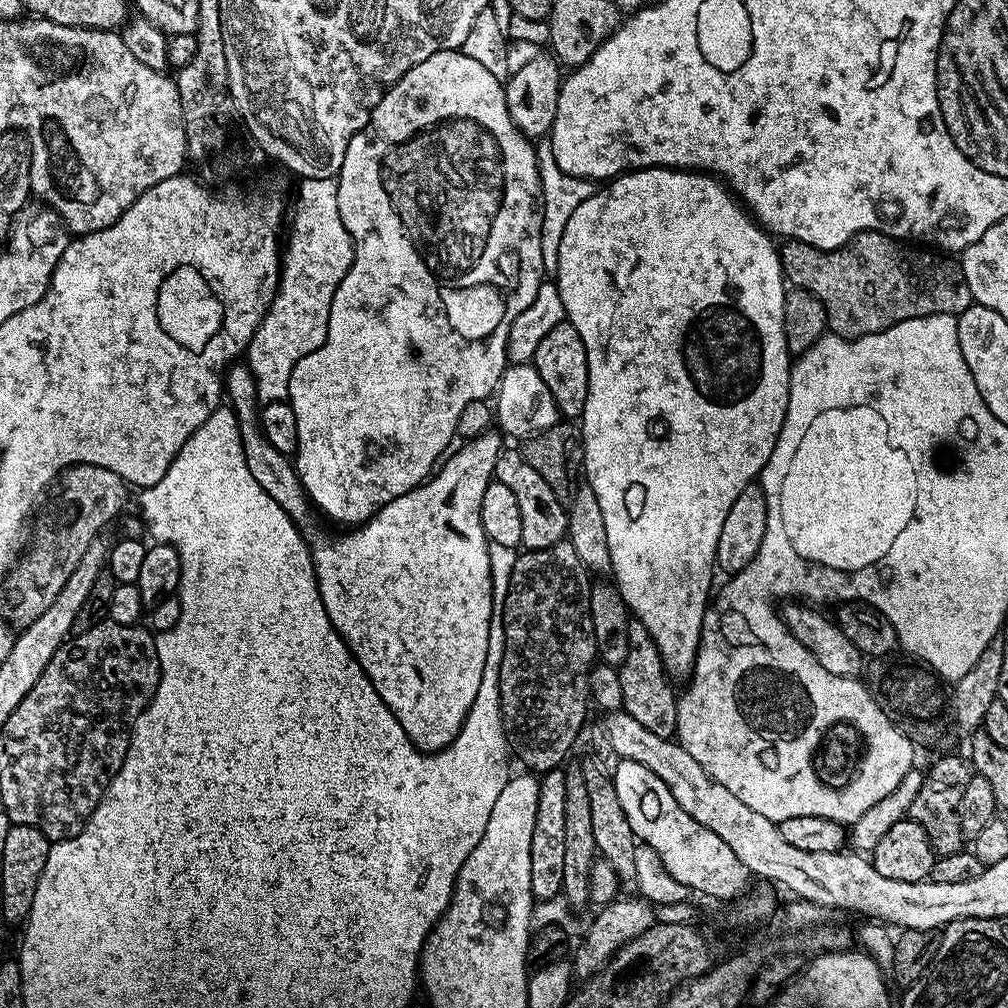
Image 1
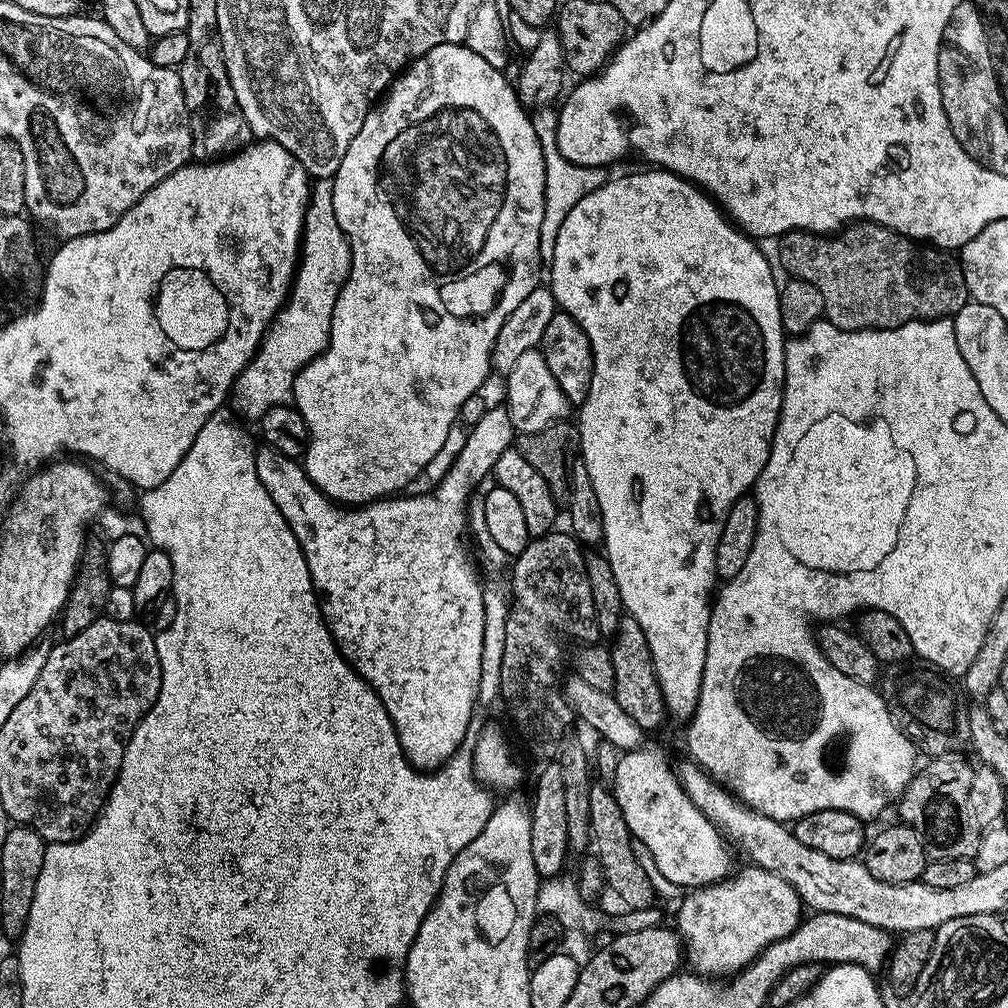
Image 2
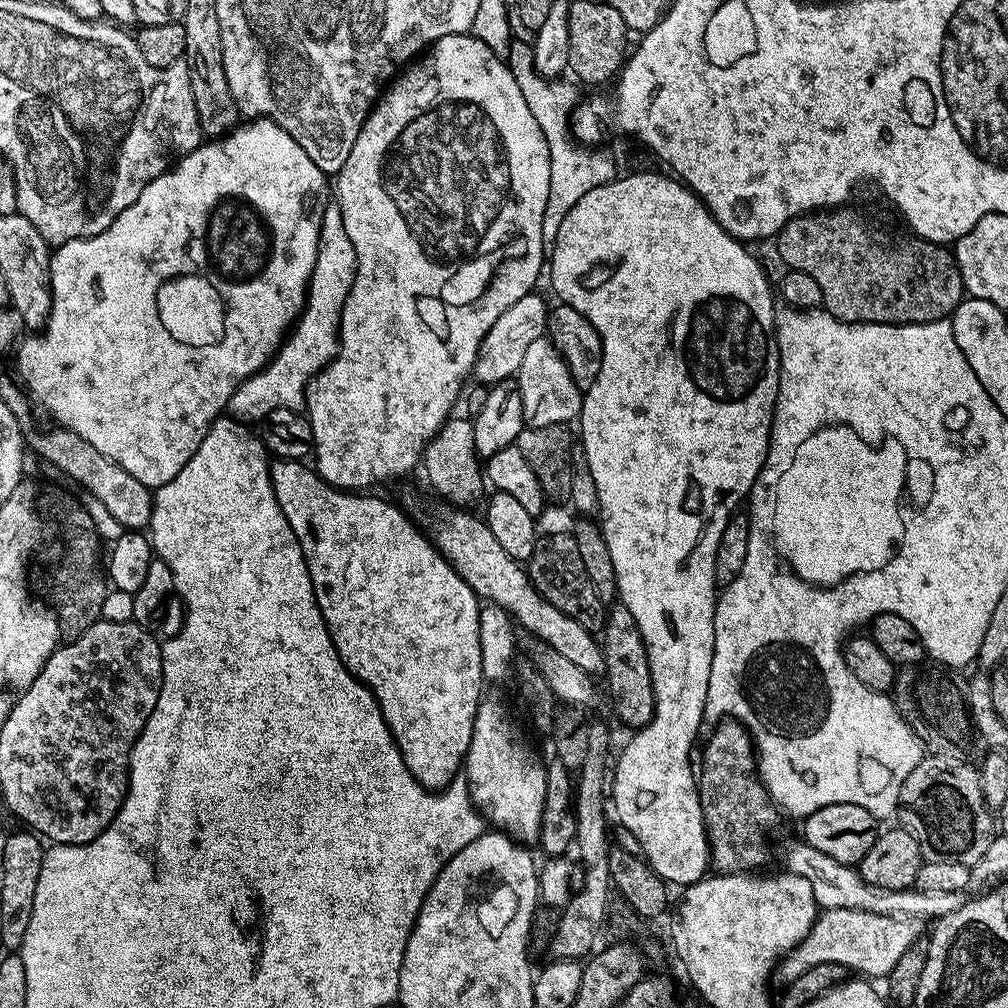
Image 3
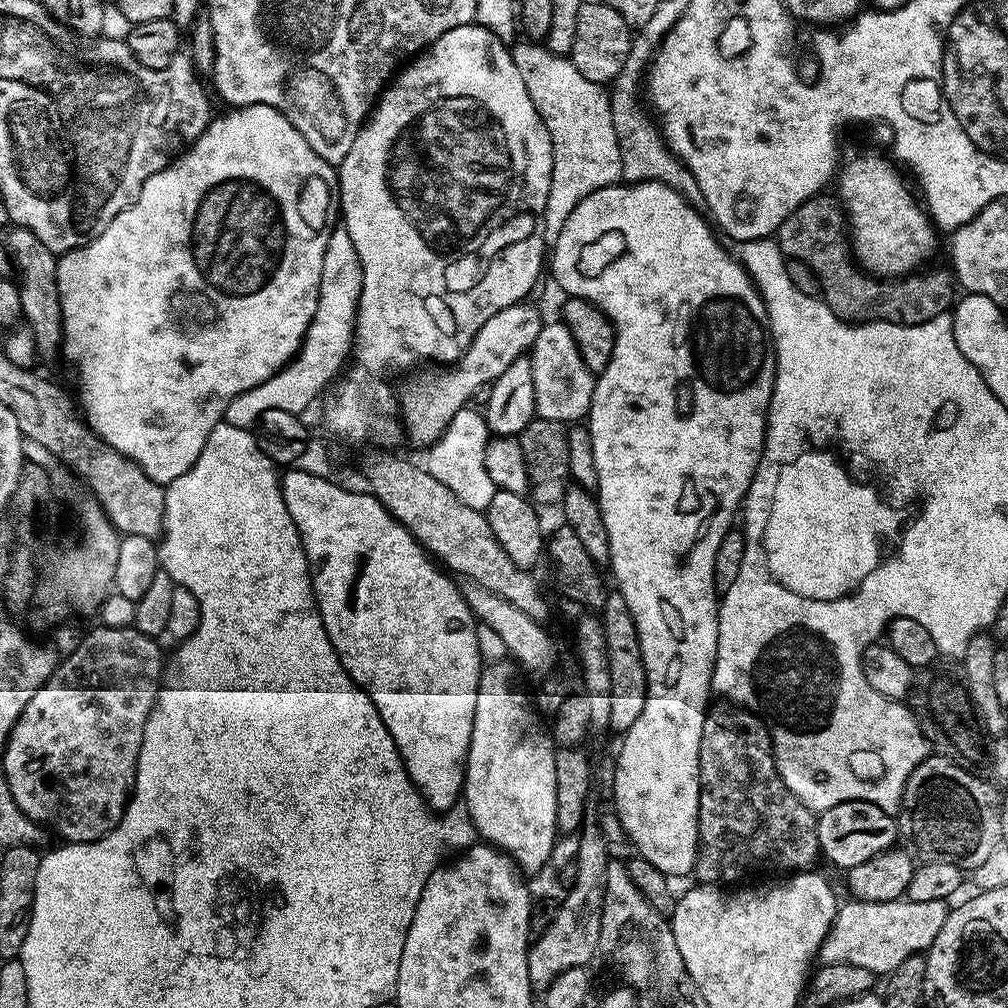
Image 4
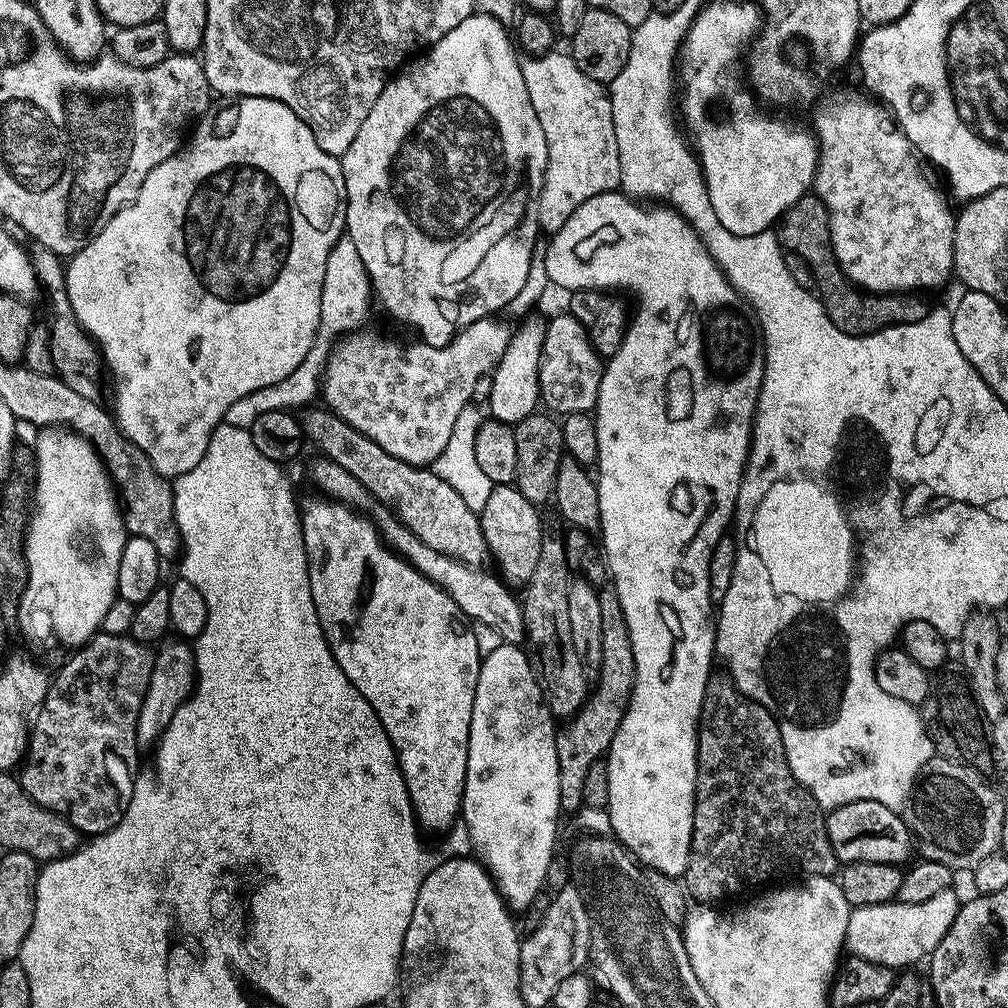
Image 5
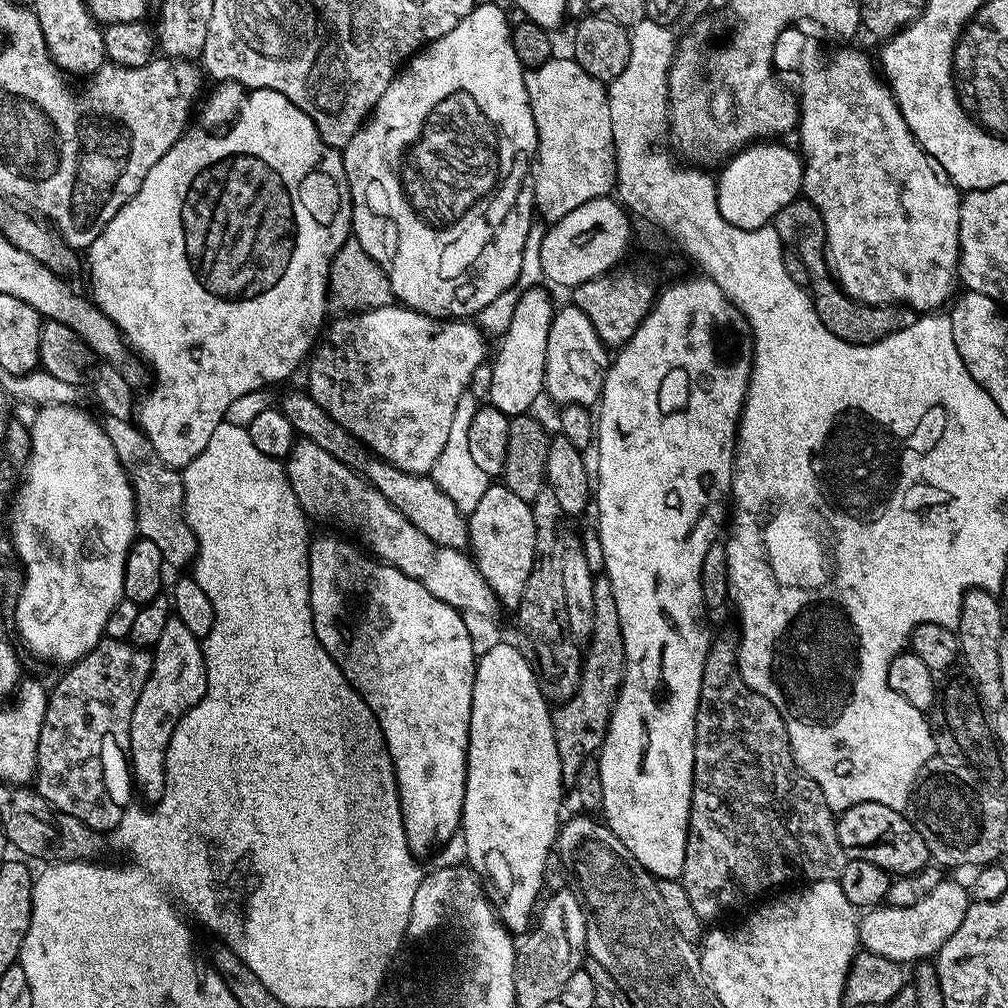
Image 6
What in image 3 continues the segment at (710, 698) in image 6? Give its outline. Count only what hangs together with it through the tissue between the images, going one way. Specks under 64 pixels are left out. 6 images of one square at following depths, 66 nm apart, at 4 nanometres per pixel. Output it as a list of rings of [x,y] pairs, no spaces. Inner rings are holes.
[[[725,718],[715,725],[712,737],[704,748],[704,765],[698,768],[700,805],[704,815],[704,825],[708,831],[710,864],[717,873],[755,873],[768,860],[768,840],[764,832],[772,832],[782,817],[781,809],[772,803],[771,796],[764,788],[758,775],[758,760],[754,755],[754,741],[748,729],[739,720]]]

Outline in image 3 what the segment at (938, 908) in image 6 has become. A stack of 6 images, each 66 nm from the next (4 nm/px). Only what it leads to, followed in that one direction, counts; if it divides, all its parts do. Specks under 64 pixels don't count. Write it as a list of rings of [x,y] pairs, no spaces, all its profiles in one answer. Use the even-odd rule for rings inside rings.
[[[829,908],[821,911],[810,934],[795,948],[784,953],[776,965],[775,979],[787,986],[819,963],[832,962],[847,969],[849,973],[859,974],[864,978],[880,976],[887,978],[894,970],[898,958],[910,950],[915,940],[921,939],[921,921],[907,916],[887,916],[874,914],[866,910],[846,910]]]

